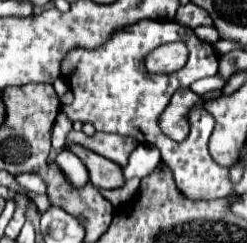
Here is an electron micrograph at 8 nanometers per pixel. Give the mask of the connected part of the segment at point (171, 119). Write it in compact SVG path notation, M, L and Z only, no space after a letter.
M179 89L173 95L169 107L159 117L161 131L167 137L171 137L173 141L187 139L187 135L189 135L189 113L195 105L203 107L205 99L197 93L193 93L191 89Z

